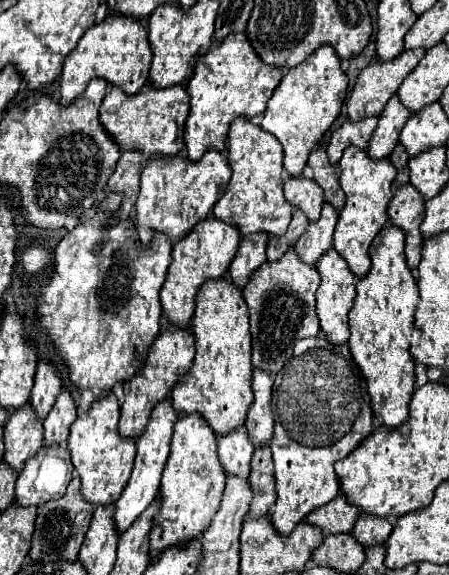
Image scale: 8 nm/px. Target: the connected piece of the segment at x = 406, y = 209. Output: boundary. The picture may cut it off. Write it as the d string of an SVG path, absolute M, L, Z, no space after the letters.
M402 184L390 206L388 216L394 226L404 228L406 232L406 260L408 266L414 270L420 262L420 250L422 250L422 232L420 224L424 220L424 198L412 184Z

